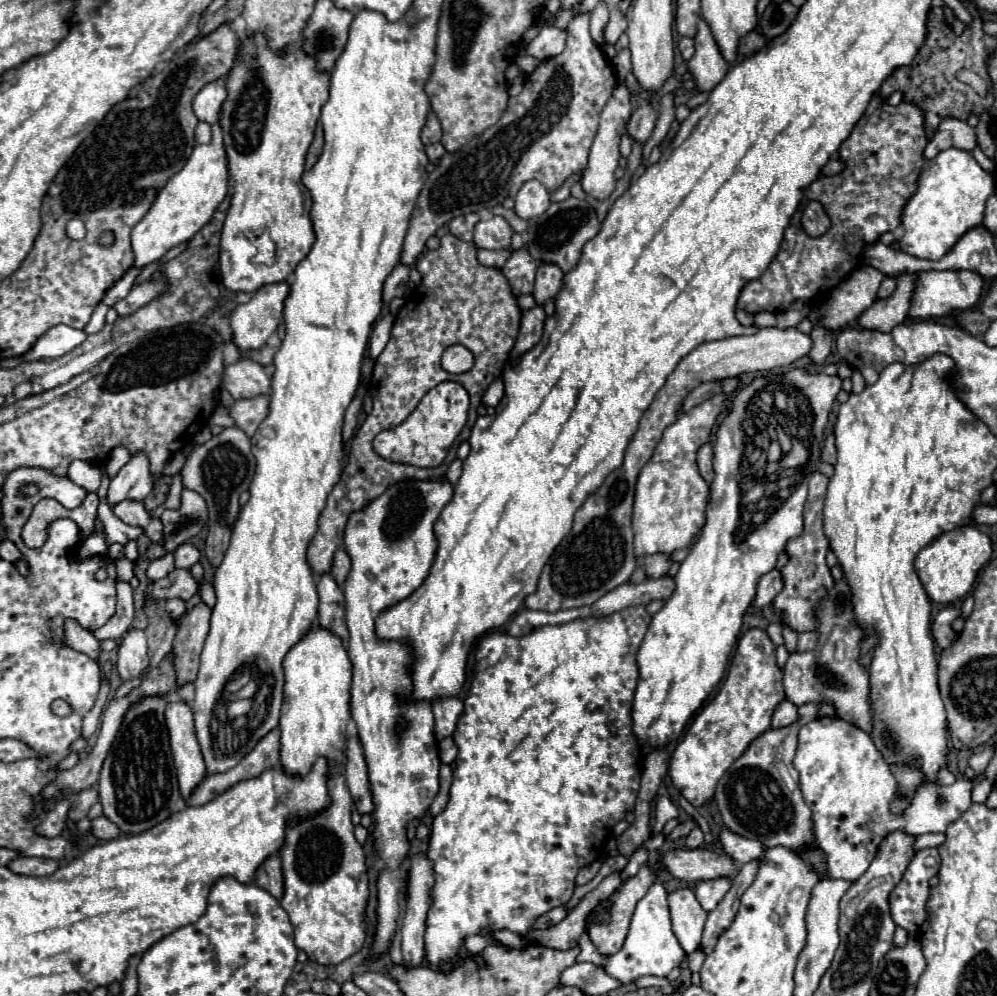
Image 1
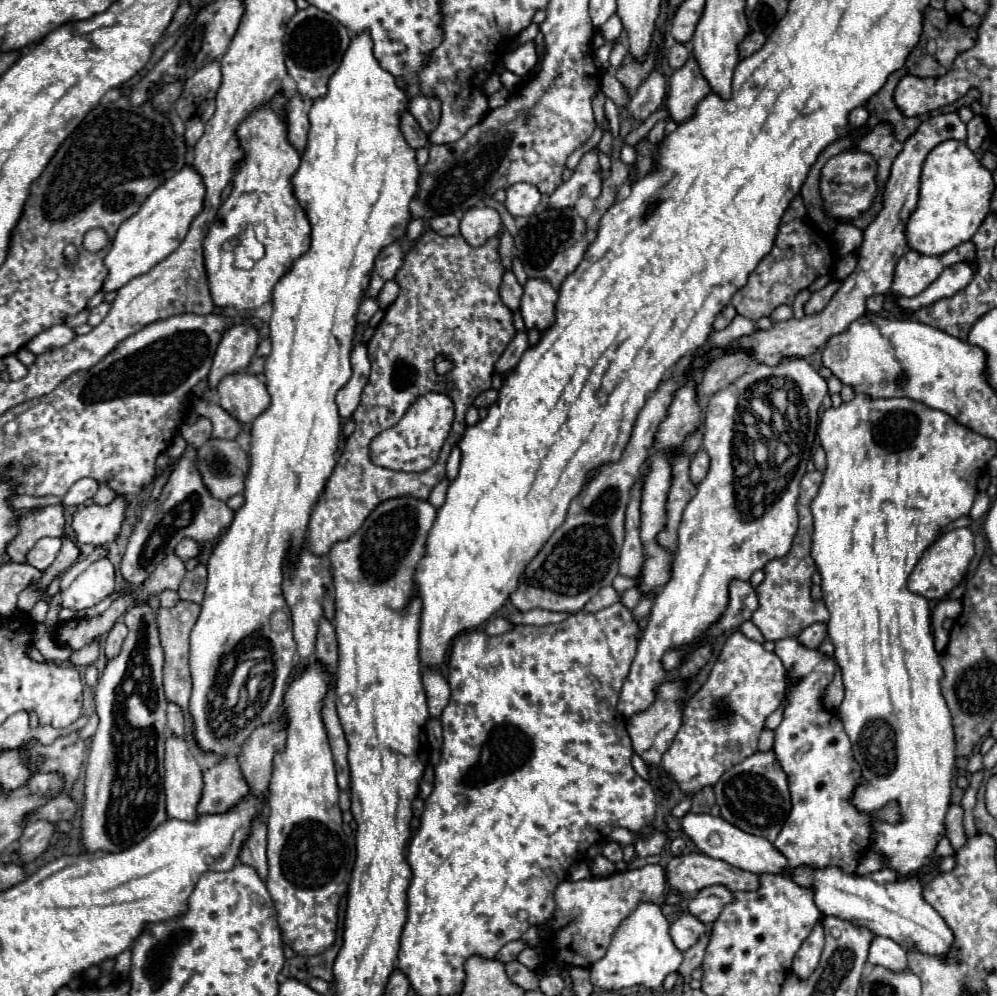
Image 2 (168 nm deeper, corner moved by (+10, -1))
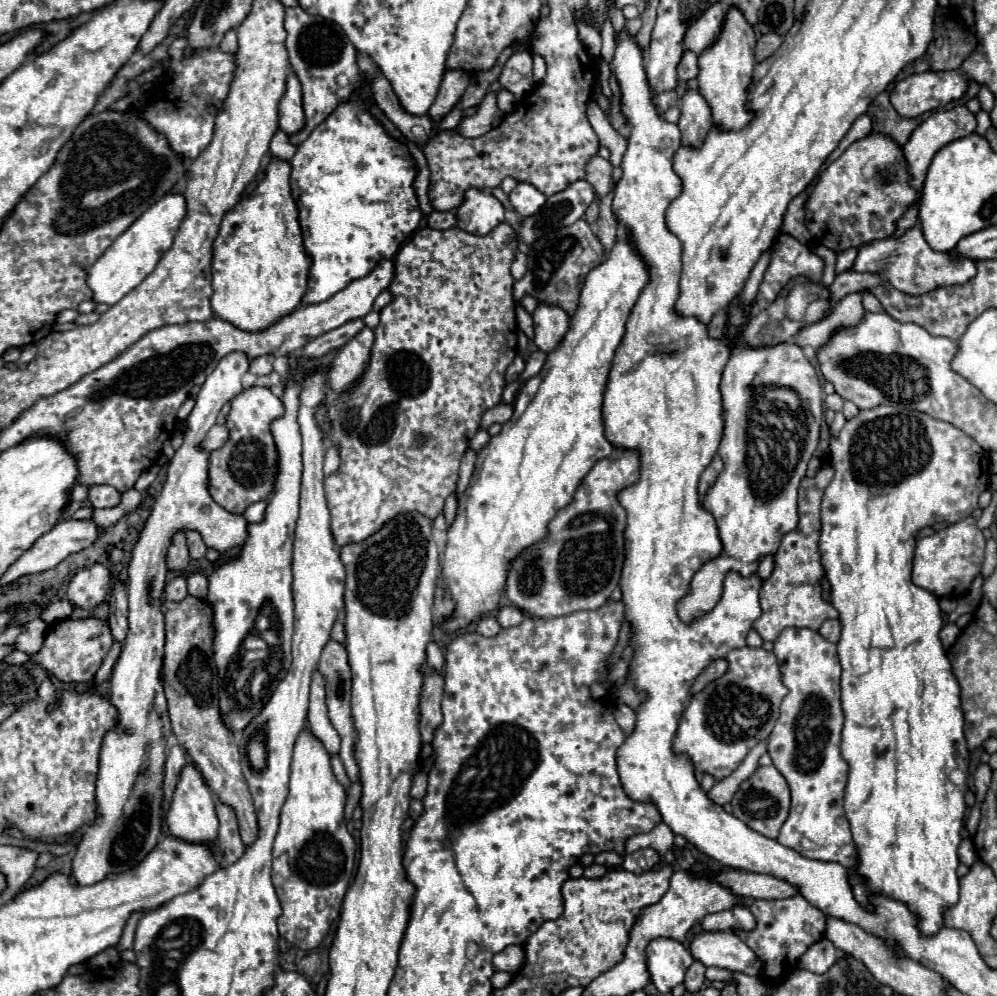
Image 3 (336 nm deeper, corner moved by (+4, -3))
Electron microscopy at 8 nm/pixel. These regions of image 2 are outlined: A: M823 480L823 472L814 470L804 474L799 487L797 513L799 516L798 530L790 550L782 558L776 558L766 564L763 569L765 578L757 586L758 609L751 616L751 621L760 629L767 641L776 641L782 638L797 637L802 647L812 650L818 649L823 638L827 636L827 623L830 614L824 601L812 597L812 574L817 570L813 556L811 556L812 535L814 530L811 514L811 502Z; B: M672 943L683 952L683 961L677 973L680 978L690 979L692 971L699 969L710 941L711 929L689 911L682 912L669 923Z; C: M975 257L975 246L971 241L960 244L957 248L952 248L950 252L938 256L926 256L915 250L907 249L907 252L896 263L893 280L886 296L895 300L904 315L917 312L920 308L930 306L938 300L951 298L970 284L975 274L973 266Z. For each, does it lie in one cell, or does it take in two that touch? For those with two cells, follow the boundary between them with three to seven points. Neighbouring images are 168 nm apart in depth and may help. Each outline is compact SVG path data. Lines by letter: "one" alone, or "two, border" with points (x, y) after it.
A: two, border (826, 623), (812, 623), (797, 637)
B: two, border (709, 927), (696, 940), (683, 953)
C: two, border (972, 264), (962, 260), (948, 265), (916, 295), (910, 297), (900, 296), (895, 300)

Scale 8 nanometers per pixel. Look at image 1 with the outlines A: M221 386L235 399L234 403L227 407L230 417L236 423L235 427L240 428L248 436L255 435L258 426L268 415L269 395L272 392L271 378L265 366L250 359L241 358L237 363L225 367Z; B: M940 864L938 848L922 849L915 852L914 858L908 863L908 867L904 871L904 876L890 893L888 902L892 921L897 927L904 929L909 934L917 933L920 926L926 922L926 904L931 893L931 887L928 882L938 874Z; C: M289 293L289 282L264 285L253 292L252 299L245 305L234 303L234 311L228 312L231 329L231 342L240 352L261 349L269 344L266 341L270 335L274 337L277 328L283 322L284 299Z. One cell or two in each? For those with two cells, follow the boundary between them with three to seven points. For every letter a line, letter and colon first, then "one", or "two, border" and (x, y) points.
A: two, border (268, 396), (260, 394), (250, 398), (235, 400)
B: one
C: one

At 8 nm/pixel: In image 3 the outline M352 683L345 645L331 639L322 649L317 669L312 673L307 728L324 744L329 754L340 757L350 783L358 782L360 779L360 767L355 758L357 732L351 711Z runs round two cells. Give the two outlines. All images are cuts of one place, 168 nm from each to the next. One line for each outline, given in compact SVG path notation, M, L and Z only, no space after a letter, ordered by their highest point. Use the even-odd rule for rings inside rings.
M332 639L328 641L322 649L317 669L324 677L328 720L332 724L333 729L336 730L336 733L340 735L341 746L337 756L340 757L342 765L346 769L350 783L358 782L360 779L360 767L355 758L357 732L351 711L353 682L345 645L332 641Z
M318 669L313 670L310 683L307 728L324 744L329 754L338 754L341 746L340 735L328 720L325 682Z

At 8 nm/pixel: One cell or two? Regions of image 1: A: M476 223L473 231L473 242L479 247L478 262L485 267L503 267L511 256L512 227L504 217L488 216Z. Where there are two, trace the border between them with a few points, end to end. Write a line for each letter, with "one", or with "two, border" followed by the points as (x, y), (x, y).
A: two, border (510, 248), (494, 249), (479, 249)

